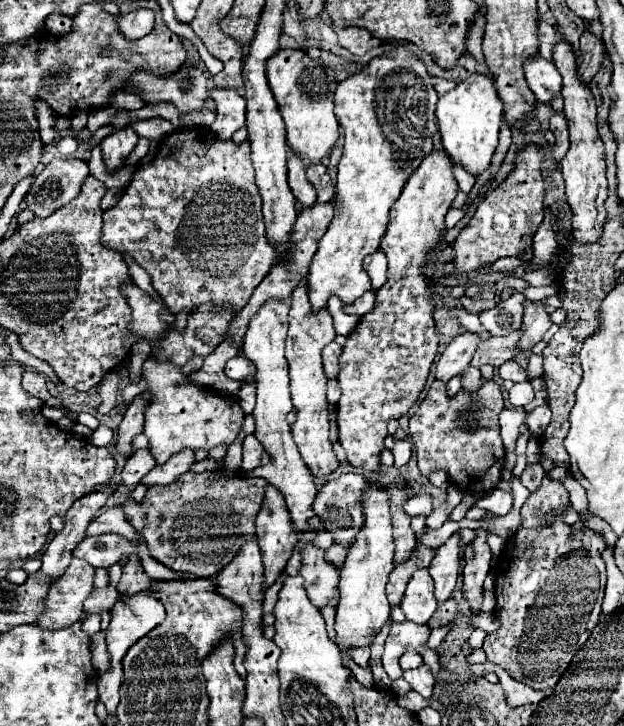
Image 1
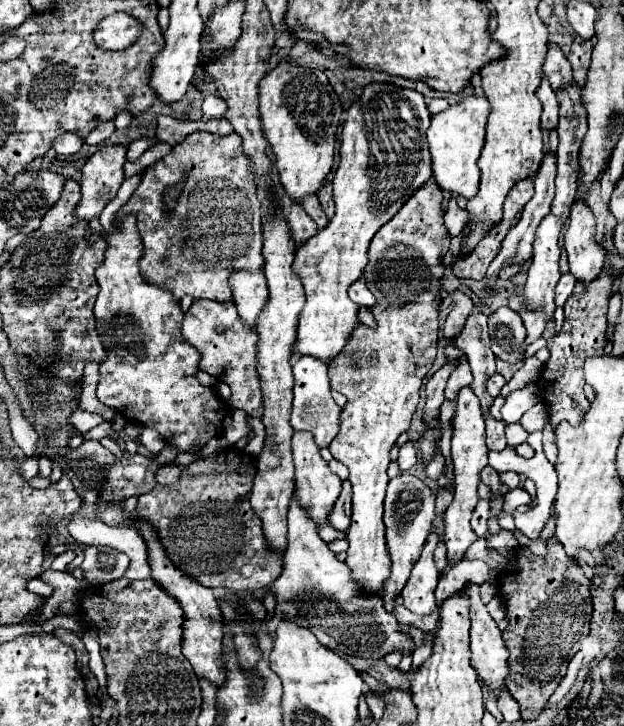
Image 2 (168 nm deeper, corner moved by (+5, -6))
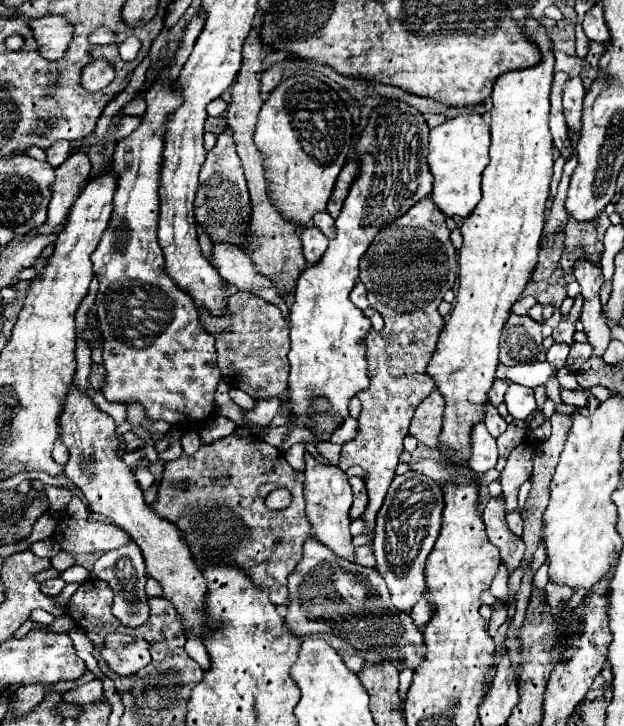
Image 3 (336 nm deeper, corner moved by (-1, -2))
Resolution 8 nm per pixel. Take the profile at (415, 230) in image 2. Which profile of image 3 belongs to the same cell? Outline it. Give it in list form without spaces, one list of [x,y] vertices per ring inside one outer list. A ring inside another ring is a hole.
[[[429,197],[375,235],[375,241],[371,241],[359,263],[359,279],[367,287],[369,307],[379,311],[385,327],[367,333],[367,375],[371,385],[357,395],[363,405],[359,433],[353,441],[343,445],[339,467],[347,471],[349,467],[359,465],[367,471],[369,507],[363,513],[363,519],[373,531],[375,515],[395,477],[395,467],[399,465],[403,439],[409,431],[413,413],[435,389],[425,367],[435,353],[439,333],[445,325],[437,307],[443,301],[445,291],[451,289],[457,279],[457,255],[449,239],[445,215],[435,209]]]

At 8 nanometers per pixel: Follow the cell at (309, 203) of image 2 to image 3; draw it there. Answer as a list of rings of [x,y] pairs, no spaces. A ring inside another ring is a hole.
[[[323,211],[323,213],[315,213],[315,217],[313,217],[313,225],[315,225],[327,239],[335,237],[335,219],[333,219],[327,211]]]

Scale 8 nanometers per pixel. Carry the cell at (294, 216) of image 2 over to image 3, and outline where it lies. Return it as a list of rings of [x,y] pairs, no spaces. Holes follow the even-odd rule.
[[[313,225],[301,229],[301,241],[303,241],[303,255],[307,263],[319,261],[319,257],[327,249],[327,237],[323,237],[323,233],[319,233],[319,229],[315,229]]]

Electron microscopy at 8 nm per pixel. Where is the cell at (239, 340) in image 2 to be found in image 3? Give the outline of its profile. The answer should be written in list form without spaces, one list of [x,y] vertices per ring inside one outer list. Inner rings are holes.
[[[235,293],[229,297],[229,311],[223,317],[213,317],[201,311],[201,323],[209,329],[211,335],[233,331],[233,343],[217,339],[217,365],[231,387],[237,387],[249,393],[253,399],[281,397],[287,391],[287,375],[289,375],[289,325],[283,319],[281,311],[251,293]],[[233,377],[233,379],[231,379]]]

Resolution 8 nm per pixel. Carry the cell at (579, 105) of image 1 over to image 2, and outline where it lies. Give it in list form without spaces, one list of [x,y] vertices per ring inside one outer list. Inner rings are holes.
[[[577,199],[571,209],[565,249],[569,257],[569,271],[575,275],[575,279],[589,283],[599,275],[607,251],[595,241],[595,215],[583,199]]]

